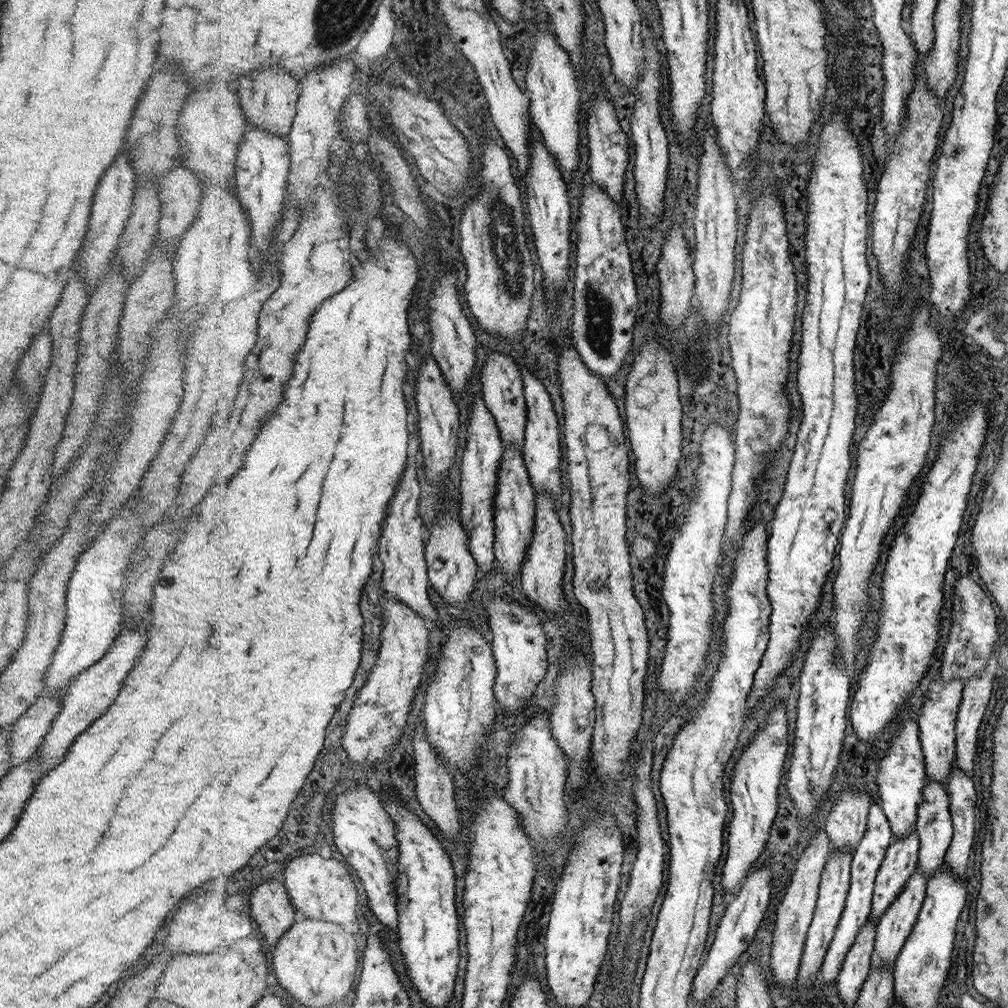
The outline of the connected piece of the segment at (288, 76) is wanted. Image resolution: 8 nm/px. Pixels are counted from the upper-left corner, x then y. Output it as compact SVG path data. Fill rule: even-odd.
M264 67L255 73L243 76L238 93L252 126L262 127L283 137L290 136L299 115L299 102L302 95L302 82L292 71L278 67Z

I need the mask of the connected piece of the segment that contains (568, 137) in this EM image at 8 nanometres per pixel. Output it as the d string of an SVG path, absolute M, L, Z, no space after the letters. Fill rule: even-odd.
M540 30L534 36L534 43L531 46L534 49L526 74L531 124L536 126L547 148L554 153L555 158L558 158L559 168L562 168L567 182L572 182L572 172L576 172L576 166L580 162L580 150L578 150L580 92L576 88L575 70L572 70L570 56L562 44L559 44L556 33Z

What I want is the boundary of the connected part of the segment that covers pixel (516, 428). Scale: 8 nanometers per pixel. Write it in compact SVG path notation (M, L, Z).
M496 351L490 354L481 373L479 381L482 385L483 400L498 424L504 447L513 444L517 448L523 448L526 442L527 401L522 372L510 355Z

